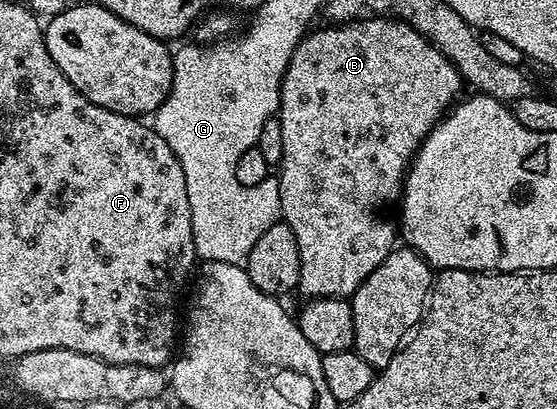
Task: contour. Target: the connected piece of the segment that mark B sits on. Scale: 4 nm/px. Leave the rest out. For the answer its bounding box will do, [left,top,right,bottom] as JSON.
[278,16,462,298]

